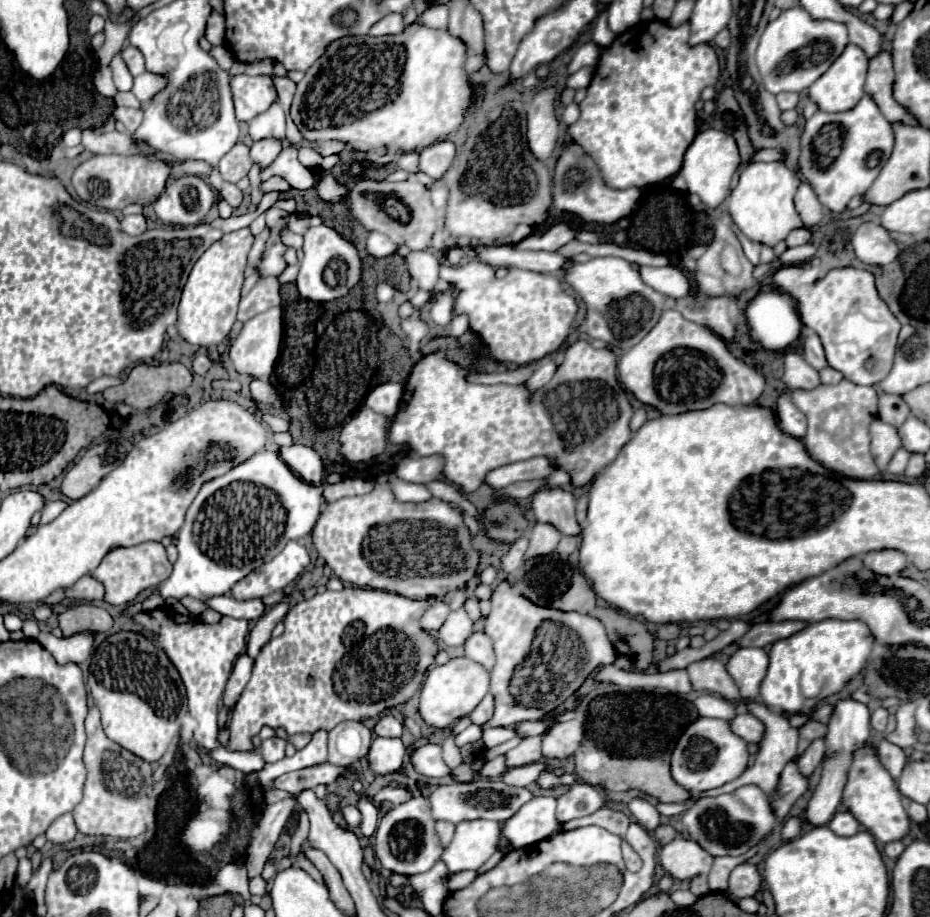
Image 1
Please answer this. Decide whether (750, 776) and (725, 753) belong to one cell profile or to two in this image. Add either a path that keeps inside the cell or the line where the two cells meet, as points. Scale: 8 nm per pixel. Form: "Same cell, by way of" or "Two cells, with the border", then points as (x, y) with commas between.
Two cells, with the border (690, 793), (720, 788), (727, 784), (727, 782), (736, 780), (748, 769), (752, 758)

